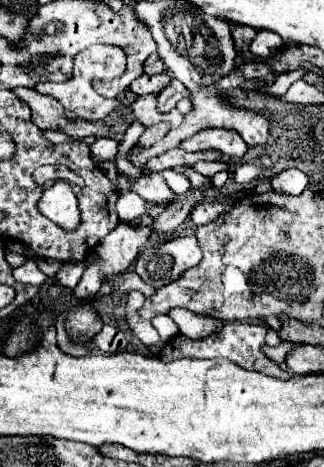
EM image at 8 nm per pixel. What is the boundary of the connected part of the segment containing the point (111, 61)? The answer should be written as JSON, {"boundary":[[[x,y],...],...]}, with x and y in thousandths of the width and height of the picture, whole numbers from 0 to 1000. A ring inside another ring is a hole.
{"boundary":[[[287,96],[287,101],[256,105],[231,122],[231,148],[225,148],[225,161],[219,161],[213,173],[194,173],[194,178],[114,178],[102,191],[133,199],[133,203],[170,208],[207,238],[231,242],[244,255],[293,263],[293,259],[312,259],[312,255],[324,255],[330,246],[343,246],[355,238],[377,238],[380,225],[361,212],[324,210],[306,203],[306,199],[287,199],[281,173],[293,165],[312,165],[312,169],[367,165],[380,156],[380,148],[386,148],[386,113],[367,101]]]}

